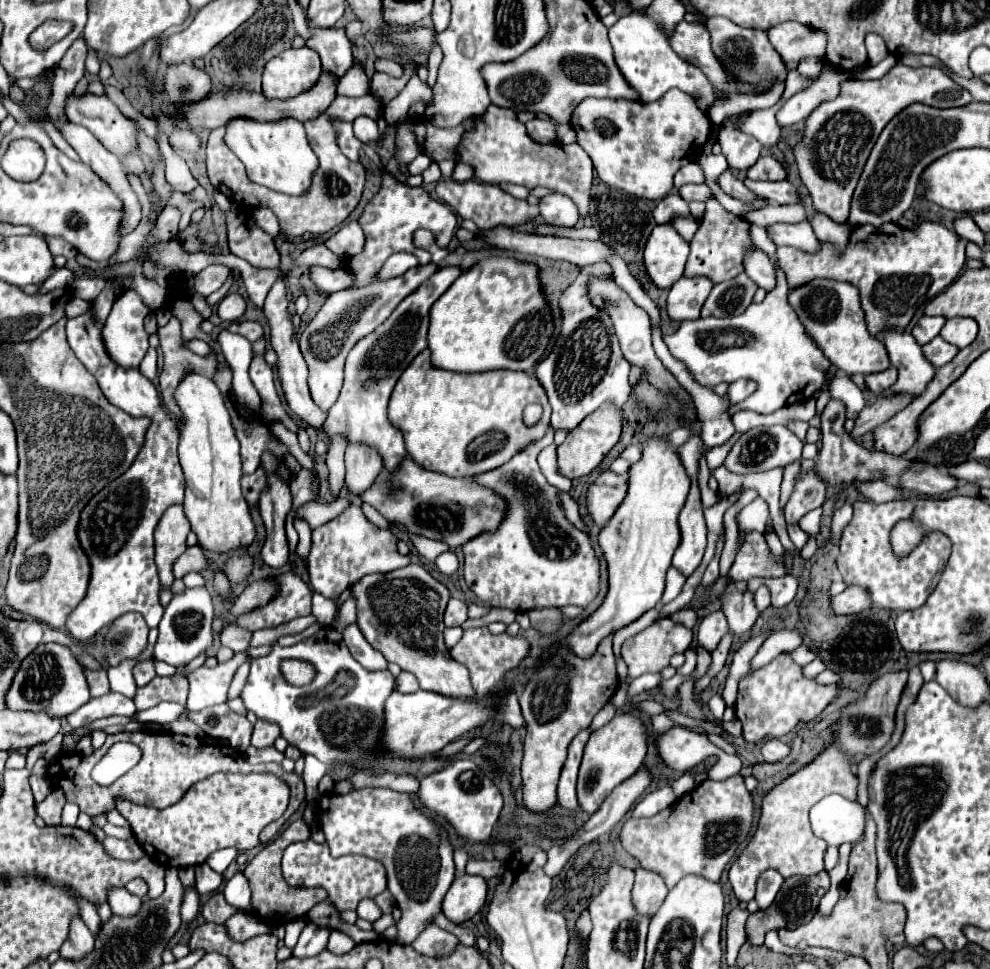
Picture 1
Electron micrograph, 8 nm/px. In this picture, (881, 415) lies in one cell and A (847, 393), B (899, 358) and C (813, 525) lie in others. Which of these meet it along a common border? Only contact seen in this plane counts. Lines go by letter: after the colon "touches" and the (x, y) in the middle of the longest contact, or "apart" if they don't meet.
A: touches (860, 411)
B: touches (900, 392)
C: apart

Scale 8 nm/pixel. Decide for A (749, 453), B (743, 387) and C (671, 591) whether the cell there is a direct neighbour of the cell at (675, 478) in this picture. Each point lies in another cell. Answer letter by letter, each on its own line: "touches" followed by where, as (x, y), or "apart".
A: apart
B: apart
C: touches (664, 583)

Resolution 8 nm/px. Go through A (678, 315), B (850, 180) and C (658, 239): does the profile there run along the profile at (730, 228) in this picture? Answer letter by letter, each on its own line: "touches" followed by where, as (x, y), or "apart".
A: touches (700, 276)
B: apart
C: touches (687, 259)

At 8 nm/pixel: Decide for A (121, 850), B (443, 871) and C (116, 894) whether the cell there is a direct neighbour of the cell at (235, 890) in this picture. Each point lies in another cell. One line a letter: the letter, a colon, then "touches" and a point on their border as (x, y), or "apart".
A: apart
B: apart
C: apart

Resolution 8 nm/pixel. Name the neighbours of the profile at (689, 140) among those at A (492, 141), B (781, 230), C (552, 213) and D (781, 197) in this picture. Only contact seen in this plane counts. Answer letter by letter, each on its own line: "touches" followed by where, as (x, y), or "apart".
A: touches (587, 155)
B: apart
C: apart
D: apart

